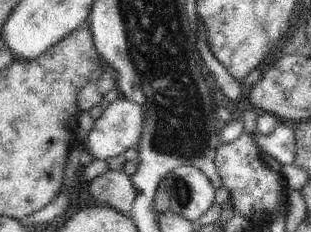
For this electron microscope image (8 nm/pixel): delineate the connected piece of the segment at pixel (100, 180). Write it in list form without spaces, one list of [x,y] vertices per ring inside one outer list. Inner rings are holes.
[[[106,171],[98,175],[89,185],[90,199],[104,201],[104,206],[116,209],[126,216],[131,216],[136,199],[136,187],[130,175],[118,171]]]

